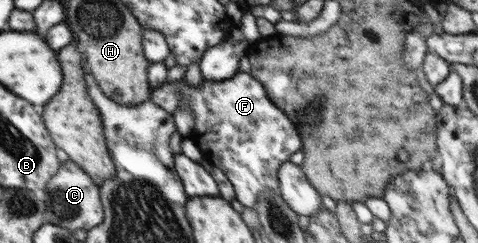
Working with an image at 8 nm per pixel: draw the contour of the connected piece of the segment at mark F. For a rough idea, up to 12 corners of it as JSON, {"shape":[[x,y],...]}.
{"shape":[[250,73],[149,100],[191,105],[202,160],[253,208],[302,150],[298,127]]}

